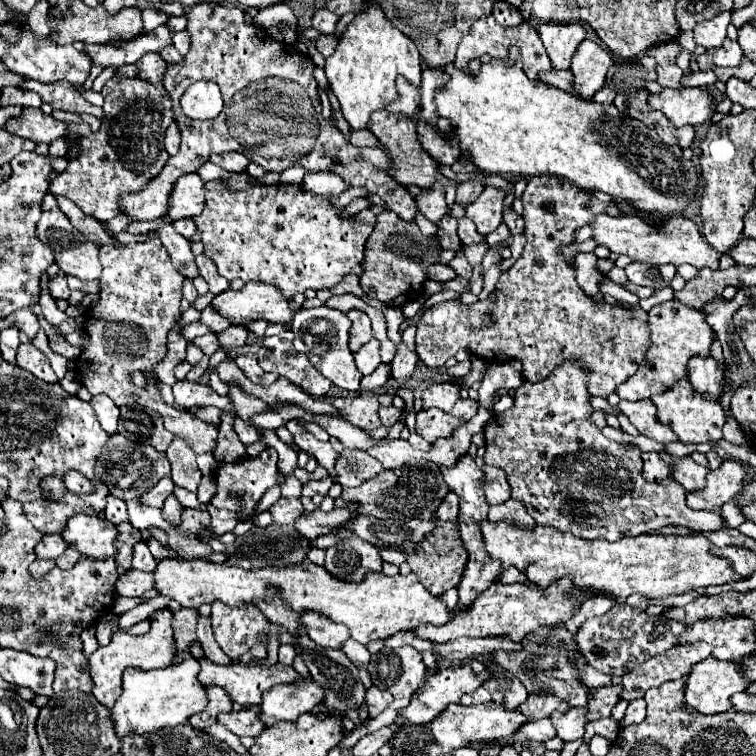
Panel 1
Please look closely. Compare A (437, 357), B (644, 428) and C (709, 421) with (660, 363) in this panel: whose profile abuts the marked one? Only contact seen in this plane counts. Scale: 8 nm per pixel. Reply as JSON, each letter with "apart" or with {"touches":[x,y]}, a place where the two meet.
{"A":{"touches":[644,356]},"B":{"touches":[635,400]},"C":{"touches":[668,389]}}

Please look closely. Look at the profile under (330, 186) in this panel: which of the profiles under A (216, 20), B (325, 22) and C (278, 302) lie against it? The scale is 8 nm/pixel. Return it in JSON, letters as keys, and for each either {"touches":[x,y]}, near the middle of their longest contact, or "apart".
{"A":{"touches":[332,172]},"B":"apart","C":"apart"}

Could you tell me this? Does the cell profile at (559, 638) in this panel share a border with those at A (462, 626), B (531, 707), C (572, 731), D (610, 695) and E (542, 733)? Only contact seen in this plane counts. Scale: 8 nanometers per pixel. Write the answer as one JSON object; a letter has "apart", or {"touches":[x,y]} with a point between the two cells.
{"A":{"touches":[541,627]},"B":{"touches":[553,694]},"C":{"touches":[578,706]},"D":{"touches":[587,697]},"E":"apart"}

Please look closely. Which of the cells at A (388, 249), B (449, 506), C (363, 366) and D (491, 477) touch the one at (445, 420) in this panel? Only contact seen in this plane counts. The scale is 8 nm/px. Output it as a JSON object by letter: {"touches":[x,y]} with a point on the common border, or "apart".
{"A":"apart","B":"apart","C":"apart","D":"apart"}

